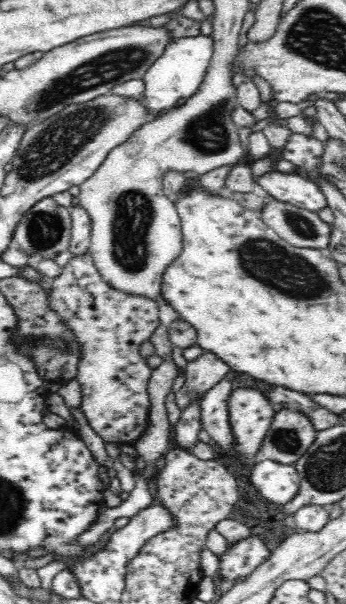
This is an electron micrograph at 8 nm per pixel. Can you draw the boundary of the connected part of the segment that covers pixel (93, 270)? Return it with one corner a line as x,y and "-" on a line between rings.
89,249
73,254
46,290
48,309
54,312
78,343
79,361
74,379
81,386
81,410
89,425
105,444
135,443
147,430
152,409
148,383
153,369
149,366
148,358
139,355
139,345
149,341
160,324
158,303
149,296
125,292
111,286
95,266

